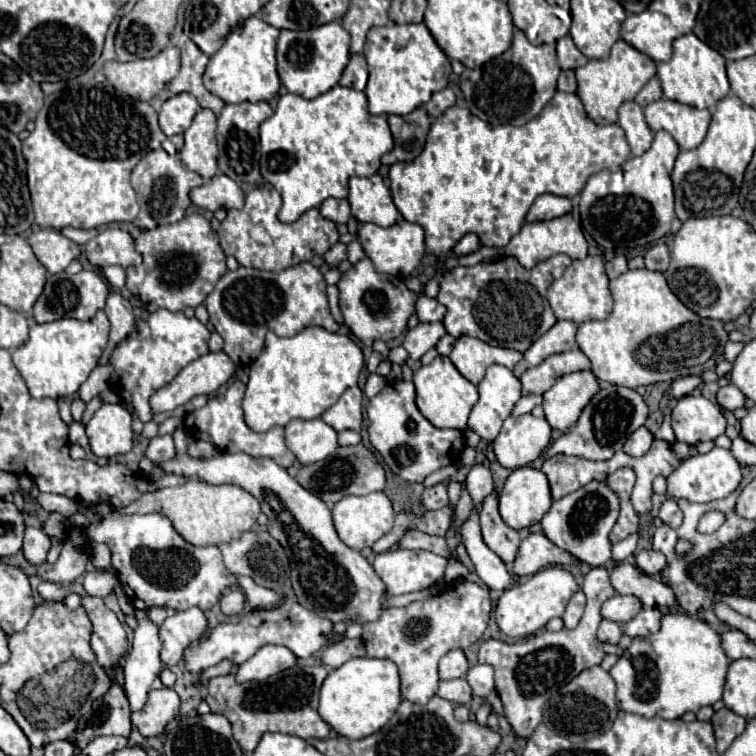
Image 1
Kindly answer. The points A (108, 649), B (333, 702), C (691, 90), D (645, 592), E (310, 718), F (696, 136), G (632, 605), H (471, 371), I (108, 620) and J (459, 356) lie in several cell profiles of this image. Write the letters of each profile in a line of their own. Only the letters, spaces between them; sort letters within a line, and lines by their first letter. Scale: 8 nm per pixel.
A I
B
C
D
E
F
G
H J

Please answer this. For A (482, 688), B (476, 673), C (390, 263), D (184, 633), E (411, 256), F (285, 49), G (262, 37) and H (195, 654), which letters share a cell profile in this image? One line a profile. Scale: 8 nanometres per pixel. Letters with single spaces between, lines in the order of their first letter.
A B
C E
D
F
G
H

